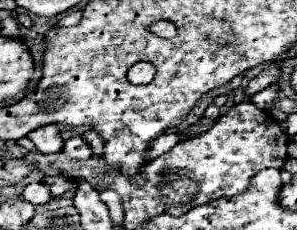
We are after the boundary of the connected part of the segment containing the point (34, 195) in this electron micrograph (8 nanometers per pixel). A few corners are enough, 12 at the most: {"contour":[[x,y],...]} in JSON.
{"contour":[[42,182],[26,184],[24,200],[42,206],[50,198]]}

